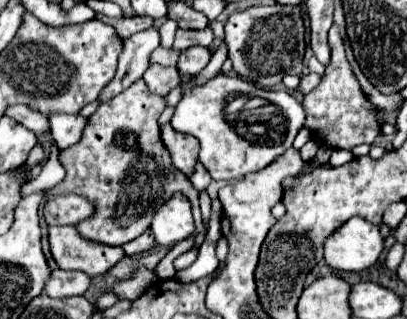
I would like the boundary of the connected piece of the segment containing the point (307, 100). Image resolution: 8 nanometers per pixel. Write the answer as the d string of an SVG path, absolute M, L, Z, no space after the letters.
M332 25L330 41L332 41L332 61L326 67L322 83L318 85L318 89L314 89L312 93L304 97L306 127L314 131L324 145L334 147L334 149L354 149L360 143L372 145L374 139L380 135L380 125L376 119L378 109L368 101L358 79L354 77L350 69L344 45L340 43L344 39L340 35L338 25Z

